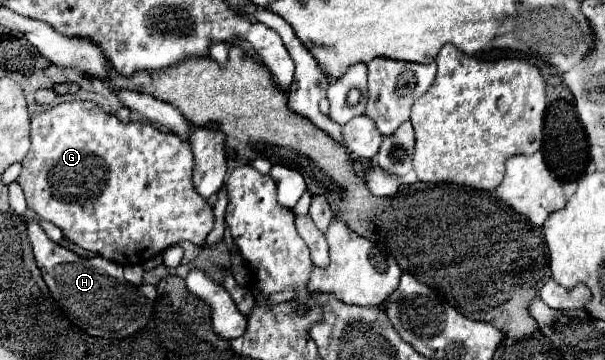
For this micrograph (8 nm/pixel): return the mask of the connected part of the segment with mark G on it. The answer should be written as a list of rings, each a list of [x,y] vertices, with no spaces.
[[[89,101],[59,103],[33,113],[31,149],[21,165],[23,169],[17,183],[23,189],[27,207],[33,209],[39,219],[57,225],[69,241],[121,265],[143,263],[179,241],[203,245],[215,225],[213,207],[207,199],[201,199],[193,187],[195,159],[189,141],[175,133],[157,131],[145,123],[121,123],[115,115],[93,107]]]

